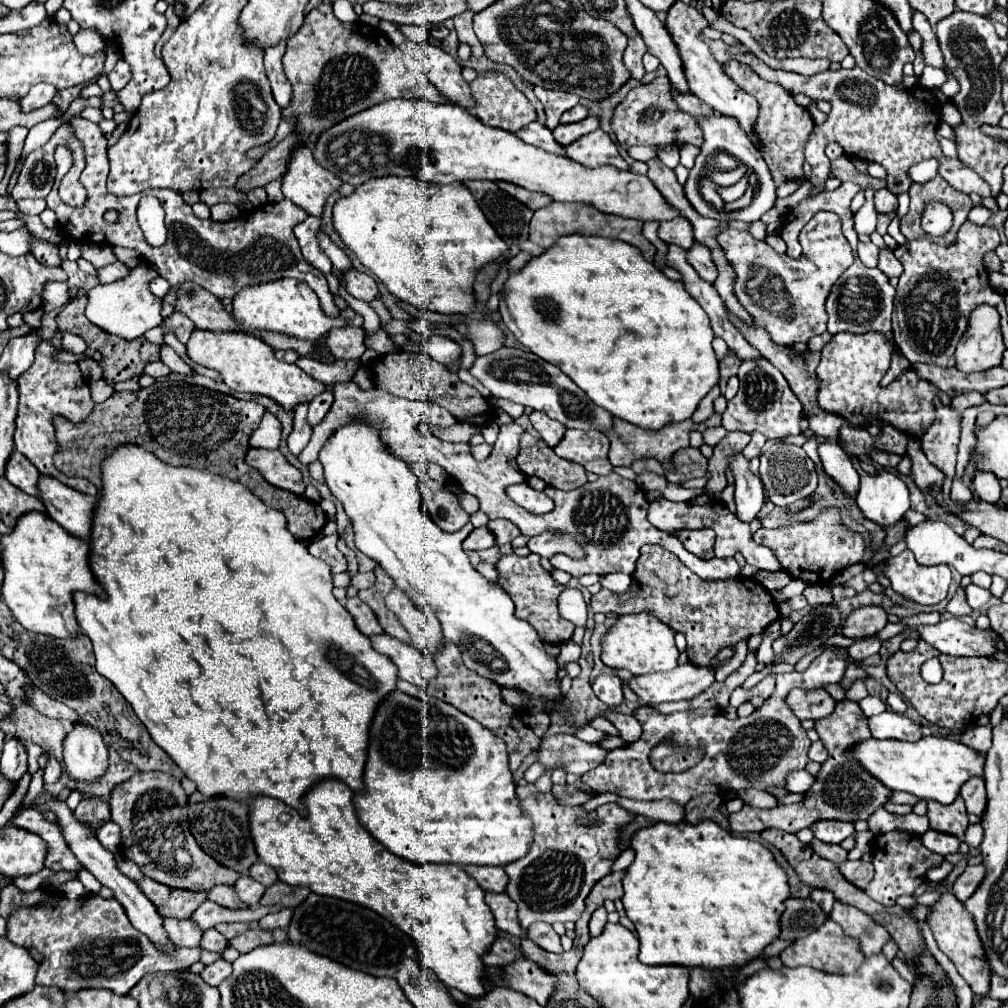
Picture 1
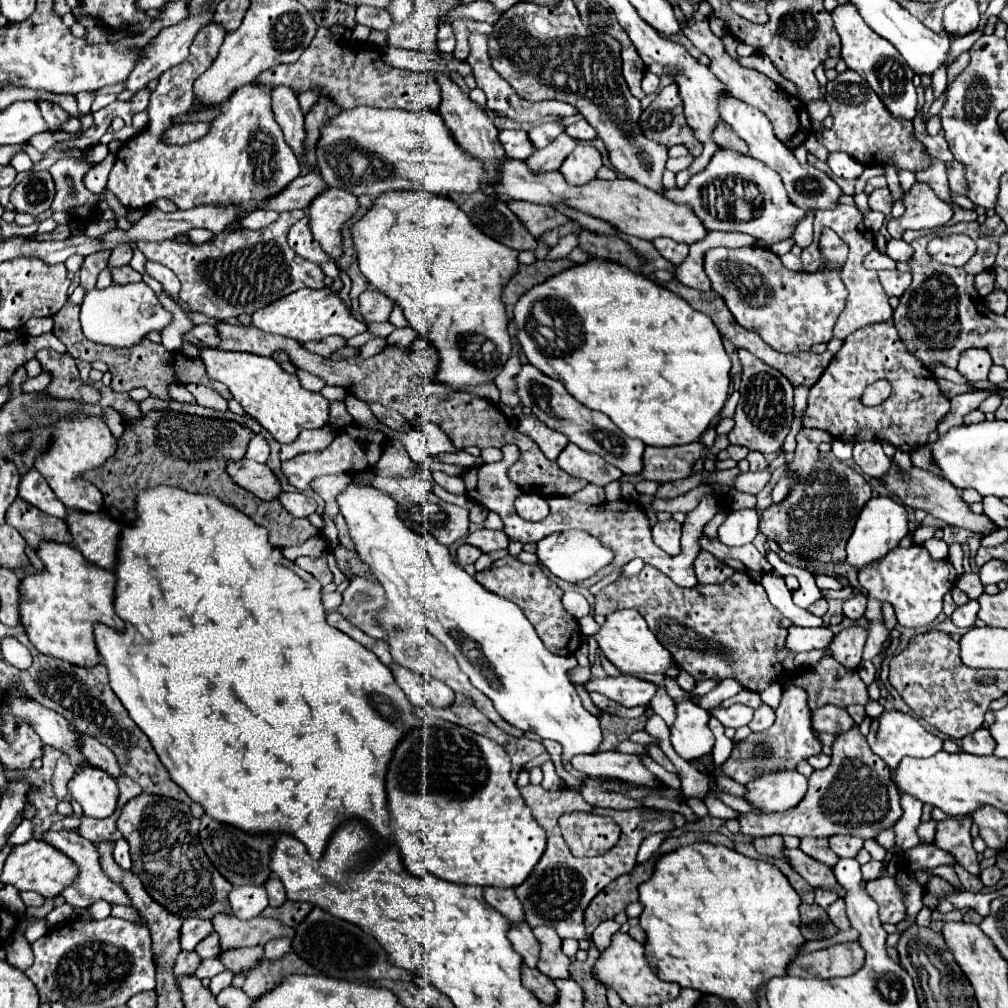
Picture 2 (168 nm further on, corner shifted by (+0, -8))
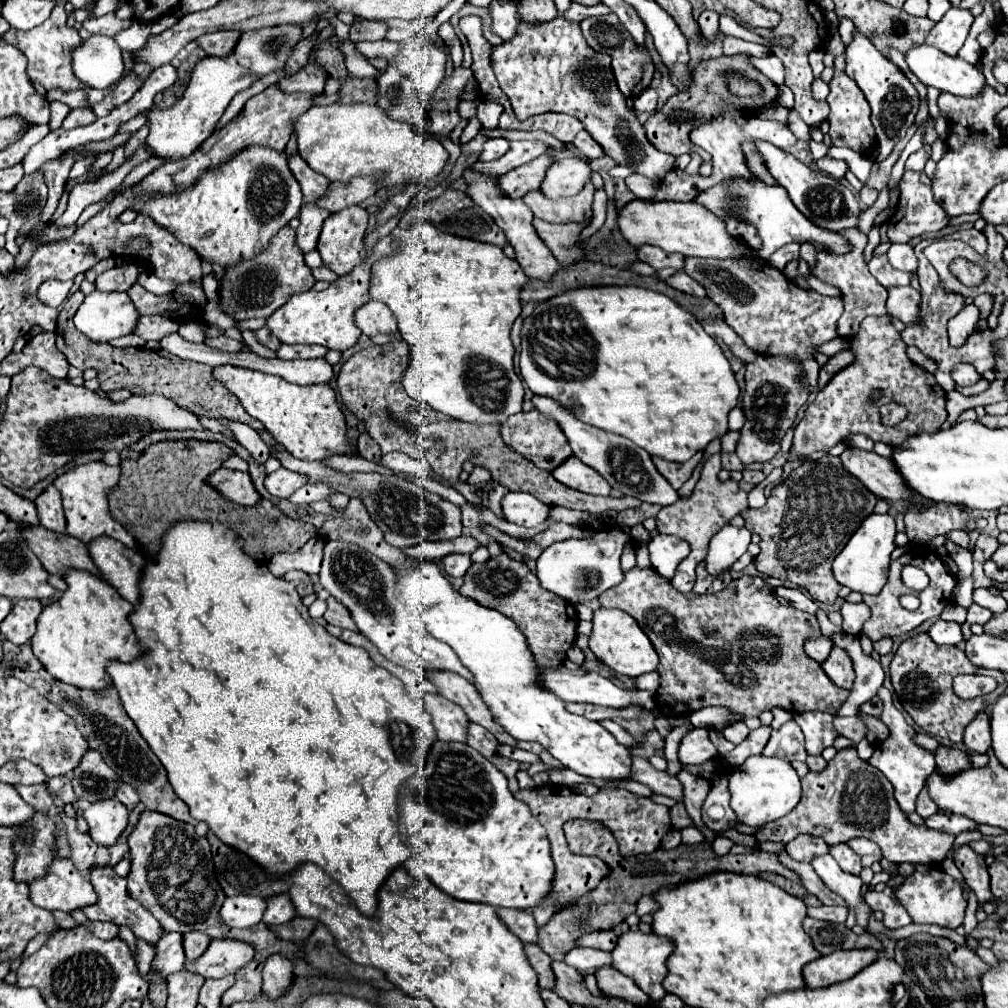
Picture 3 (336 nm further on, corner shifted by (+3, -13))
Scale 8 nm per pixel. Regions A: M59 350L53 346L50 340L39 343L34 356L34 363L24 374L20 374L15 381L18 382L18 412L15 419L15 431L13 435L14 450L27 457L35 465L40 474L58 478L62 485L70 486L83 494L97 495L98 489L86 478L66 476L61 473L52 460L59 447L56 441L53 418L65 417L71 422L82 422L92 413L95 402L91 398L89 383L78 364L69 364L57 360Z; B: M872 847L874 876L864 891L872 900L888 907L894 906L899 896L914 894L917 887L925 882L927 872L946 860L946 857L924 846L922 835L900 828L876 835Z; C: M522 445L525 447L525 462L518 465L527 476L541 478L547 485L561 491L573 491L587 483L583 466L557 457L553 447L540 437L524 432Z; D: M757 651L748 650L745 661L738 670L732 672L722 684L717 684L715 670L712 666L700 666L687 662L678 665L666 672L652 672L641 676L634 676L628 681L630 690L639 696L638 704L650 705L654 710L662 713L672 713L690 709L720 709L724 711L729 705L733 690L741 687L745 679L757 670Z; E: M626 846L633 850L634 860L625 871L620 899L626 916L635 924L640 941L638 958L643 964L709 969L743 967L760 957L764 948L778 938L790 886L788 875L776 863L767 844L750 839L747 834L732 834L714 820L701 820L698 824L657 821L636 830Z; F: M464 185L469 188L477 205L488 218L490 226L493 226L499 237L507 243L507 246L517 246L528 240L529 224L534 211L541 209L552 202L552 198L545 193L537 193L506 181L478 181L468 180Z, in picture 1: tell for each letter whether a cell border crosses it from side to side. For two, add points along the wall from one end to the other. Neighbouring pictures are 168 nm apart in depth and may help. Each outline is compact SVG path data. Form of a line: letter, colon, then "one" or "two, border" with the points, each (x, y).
A: one
B: one
C: one
D: two, border (716, 684), (711, 684), (701, 693), (688, 699), (663, 701), (651, 705)
E: one
F: two, border (496, 182), (501, 189), (526, 204), (533, 211)

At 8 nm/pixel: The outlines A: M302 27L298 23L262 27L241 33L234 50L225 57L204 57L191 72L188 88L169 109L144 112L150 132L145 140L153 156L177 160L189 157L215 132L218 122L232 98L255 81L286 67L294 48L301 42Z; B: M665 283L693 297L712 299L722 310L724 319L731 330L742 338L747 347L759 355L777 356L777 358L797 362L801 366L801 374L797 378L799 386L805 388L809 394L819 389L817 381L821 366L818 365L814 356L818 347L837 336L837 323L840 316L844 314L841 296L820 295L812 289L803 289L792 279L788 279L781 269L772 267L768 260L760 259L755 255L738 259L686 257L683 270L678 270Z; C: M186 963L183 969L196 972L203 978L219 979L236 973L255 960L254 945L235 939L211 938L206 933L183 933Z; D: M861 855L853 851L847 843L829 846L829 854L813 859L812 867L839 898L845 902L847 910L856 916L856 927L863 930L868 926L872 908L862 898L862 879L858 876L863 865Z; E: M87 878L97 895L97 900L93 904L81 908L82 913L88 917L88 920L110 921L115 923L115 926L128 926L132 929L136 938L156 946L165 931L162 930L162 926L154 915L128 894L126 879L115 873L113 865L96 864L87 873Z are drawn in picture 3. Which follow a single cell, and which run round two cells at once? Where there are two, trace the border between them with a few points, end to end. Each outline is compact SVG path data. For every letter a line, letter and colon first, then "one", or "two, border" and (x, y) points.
A: one
B: two, border (682, 270), (687, 272), (703, 288), (707, 297)
C: two, border (211, 938), (204, 952), (197, 958), (187, 960)
D: two, border (829, 853), (844, 871), (857, 875)
E: one

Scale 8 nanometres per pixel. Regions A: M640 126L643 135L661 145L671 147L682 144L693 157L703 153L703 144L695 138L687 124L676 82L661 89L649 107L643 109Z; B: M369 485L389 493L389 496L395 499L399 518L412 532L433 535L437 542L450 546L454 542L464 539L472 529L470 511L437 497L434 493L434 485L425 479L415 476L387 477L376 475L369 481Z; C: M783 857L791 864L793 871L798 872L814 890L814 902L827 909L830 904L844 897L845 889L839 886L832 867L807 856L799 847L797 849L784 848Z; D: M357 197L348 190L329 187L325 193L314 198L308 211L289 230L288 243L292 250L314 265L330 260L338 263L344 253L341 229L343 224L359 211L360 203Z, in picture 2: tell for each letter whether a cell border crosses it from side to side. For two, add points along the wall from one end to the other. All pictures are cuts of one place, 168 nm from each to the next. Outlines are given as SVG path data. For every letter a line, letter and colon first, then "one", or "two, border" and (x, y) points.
A: one
B: one
C: two, border (813, 888), (819, 886), (833, 889), (840, 896)
D: two, border (307, 212), (309, 216), (309, 229), (312, 236), (330, 259)

